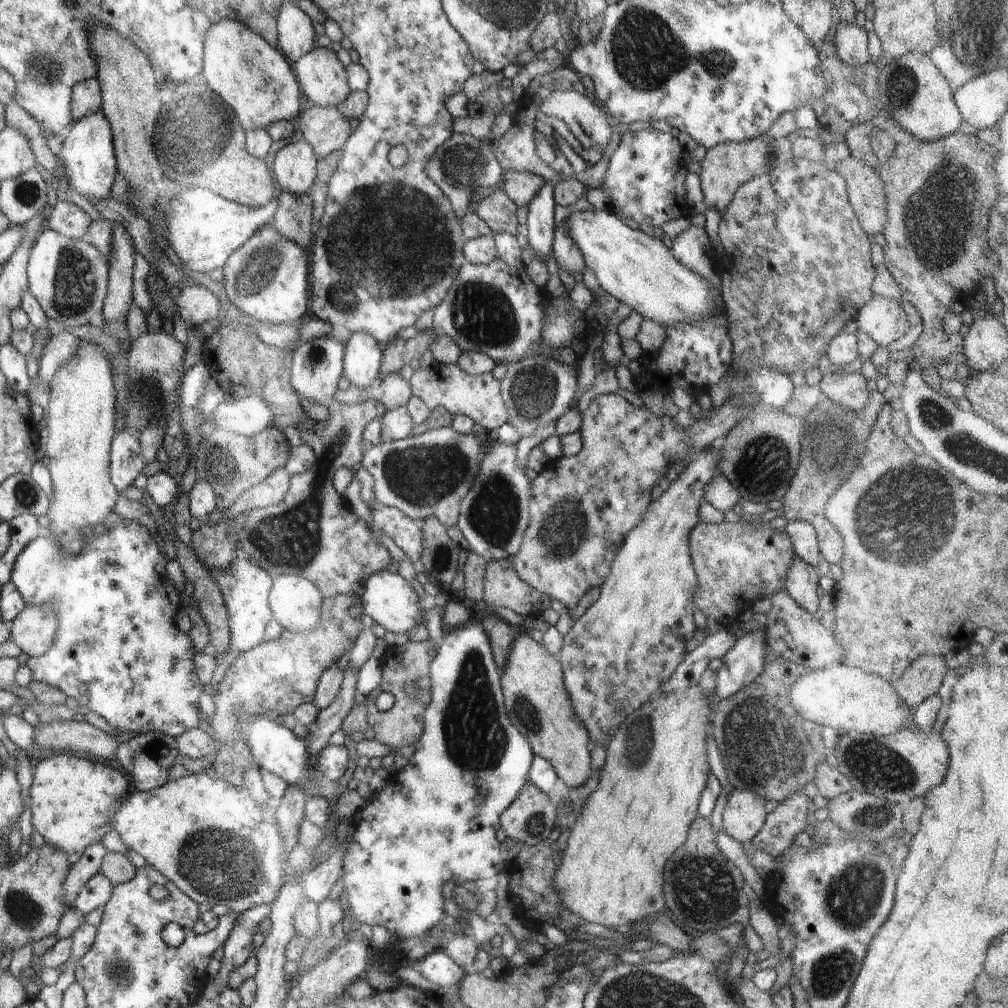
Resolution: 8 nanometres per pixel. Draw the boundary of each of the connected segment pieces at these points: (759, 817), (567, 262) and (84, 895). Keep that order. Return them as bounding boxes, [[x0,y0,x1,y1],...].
[[722,789,770,842],[552,220,586,274],[72,872,113,915]]

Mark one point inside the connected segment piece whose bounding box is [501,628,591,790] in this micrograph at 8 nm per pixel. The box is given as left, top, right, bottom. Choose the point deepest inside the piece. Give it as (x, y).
(536, 702)

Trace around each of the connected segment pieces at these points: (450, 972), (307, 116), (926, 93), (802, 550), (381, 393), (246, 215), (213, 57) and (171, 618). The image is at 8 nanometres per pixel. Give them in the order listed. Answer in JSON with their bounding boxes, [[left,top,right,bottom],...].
[[413,949,465,987],[298,105,351,159],[875,51,962,142],[785,521,822,569],[364,374,412,412],[168,190,277,273],[202,18,300,130],[10,518,203,738]]

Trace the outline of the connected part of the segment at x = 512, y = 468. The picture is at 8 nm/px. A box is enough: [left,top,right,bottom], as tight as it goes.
[458,444,531,562]

